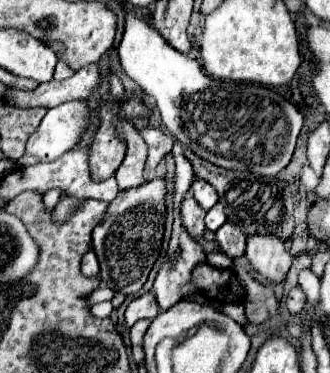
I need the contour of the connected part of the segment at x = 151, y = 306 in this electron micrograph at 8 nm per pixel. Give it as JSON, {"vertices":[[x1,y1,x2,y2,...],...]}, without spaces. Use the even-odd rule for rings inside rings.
{"vertices":[[144,293,136,297,128,307,126,307,126,325,132,327,140,319,154,319,158,315,158,303,154,301,152,293]]}

